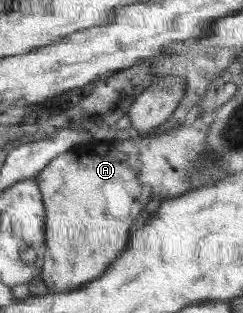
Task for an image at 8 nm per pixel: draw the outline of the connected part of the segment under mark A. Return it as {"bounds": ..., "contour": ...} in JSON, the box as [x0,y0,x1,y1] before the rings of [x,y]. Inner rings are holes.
{"bounds":[34,111,216,293],"contour":[[[206,111],[204,115],[200,115],[192,125],[188,127],[178,127],[178,131],[170,131],[162,137],[152,137],[148,138],[144,135],[139,135],[138,138],[133,137],[129,140],[114,140],[114,144],[104,144],[103,141],[94,142],[91,145],[91,148],[88,148],[88,145],[82,147],[77,147],[75,149],[69,150],[66,153],[57,155],[48,162],[48,165],[37,175],[34,179],[40,188],[43,204],[46,212],[46,221],[45,221],[45,230],[46,236],[45,241],[47,244],[45,250],[45,258],[43,259],[43,270],[41,271],[42,281],[46,285],[49,292],[58,293],[58,292],[69,292],[72,290],[77,290],[78,288],[84,287],[86,284],[90,284],[91,281],[98,279],[108,268],[109,265],[126,249],[127,243],[130,237],[130,233],[134,228],[134,221],[136,218],[140,217],[140,212],[144,209],[147,209],[149,203],[151,202],[151,197],[154,195],[159,195],[158,199],[170,199],[177,198],[186,192],[194,191],[198,189],[197,185],[201,184],[199,181],[189,181],[190,173],[200,172],[201,179],[205,178],[205,173],[212,170],[216,171],[215,167],[215,158],[211,157],[211,153],[207,153],[207,147],[205,147],[205,139],[207,138],[207,131],[209,130],[210,119],[212,118],[212,113]]]}

